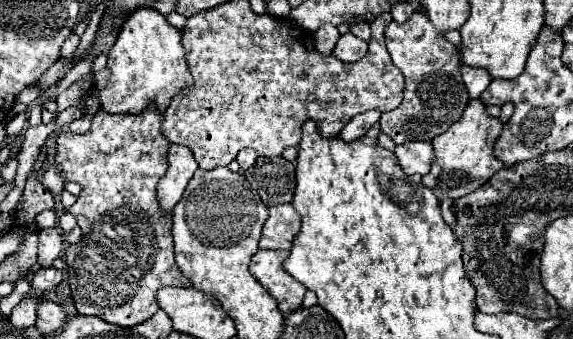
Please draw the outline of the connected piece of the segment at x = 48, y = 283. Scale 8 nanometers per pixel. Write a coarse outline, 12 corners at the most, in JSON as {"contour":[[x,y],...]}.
{"contour":[[50,266],[30,278],[30,286],[46,292],[58,286],[62,272]]}

